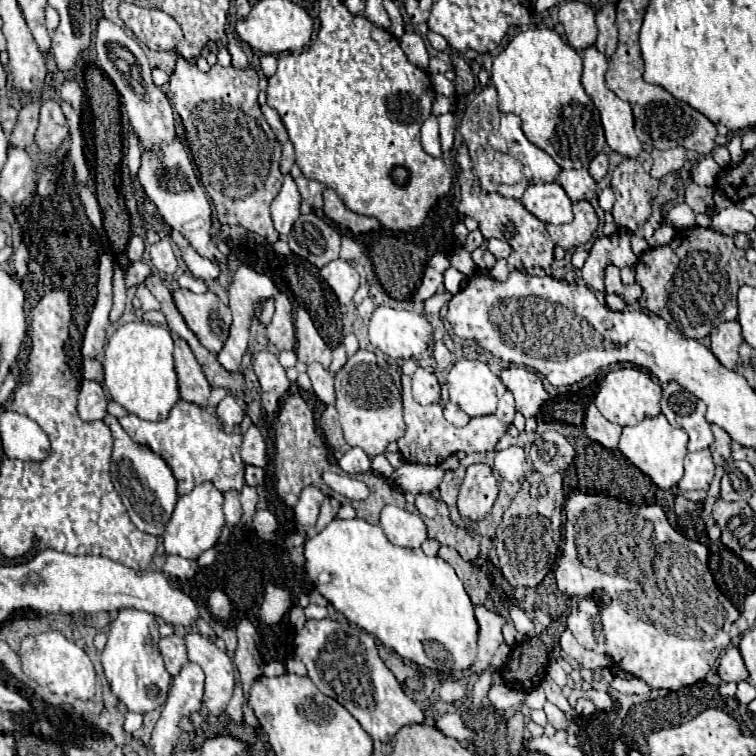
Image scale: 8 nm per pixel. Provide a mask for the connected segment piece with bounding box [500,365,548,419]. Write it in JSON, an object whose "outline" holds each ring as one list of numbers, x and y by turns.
{"outline":[[510,365,500,373,500,379,508,387,508,391,512,391,516,399,516,411,520,411,526,419,534,417,542,403,548,399,548,393,544,391,538,373,526,367]]}

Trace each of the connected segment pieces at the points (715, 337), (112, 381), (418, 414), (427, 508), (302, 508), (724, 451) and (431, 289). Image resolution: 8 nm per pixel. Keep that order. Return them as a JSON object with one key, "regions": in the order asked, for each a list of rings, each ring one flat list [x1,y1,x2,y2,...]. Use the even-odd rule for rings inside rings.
{"regions":[[[726,321,718,327,712,329,710,333,710,349,718,357,718,361,726,369,734,369,738,361,738,349,742,345,742,333,740,333,740,323,738,321]],[[134,321,118,327,104,349,104,385,112,399,126,407,128,413,146,421,168,417,172,405,180,399,176,371,172,361,174,341,170,331,148,321]],[[402,375,402,399,404,399,404,421,406,421,406,433,398,439,398,449,402,455,402,461,406,463,420,463,420,465,440,465,446,457,464,451,494,451,498,439,506,433,506,427,496,419,496,415,486,417,474,417,466,427,454,427,448,423,442,415,442,405,420,405,412,399,410,393,410,379,408,375]],[[416,495,416,507,424,517,436,517,436,499,430,495]],[[314,485,304,487,304,491,300,493,300,499,298,499,298,505,294,507,294,517,300,530,308,534,314,533,318,509,320,509,322,501,324,501,324,493,318,487,314,487]],[[712,425,712,433,714,433,714,443,710,445,710,451,712,451,714,463,716,465,724,465,724,461,730,457,730,443,732,443,732,439,718,425]],[[428,267,428,269,424,271,422,283,420,283,420,287,418,287,418,291,416,291,414,297,416,297,418,301,426,301,428,297,432,297,434,293,440,291,442,283,444,283,444,275,442,275,440,271,436,271,434,267]]]}

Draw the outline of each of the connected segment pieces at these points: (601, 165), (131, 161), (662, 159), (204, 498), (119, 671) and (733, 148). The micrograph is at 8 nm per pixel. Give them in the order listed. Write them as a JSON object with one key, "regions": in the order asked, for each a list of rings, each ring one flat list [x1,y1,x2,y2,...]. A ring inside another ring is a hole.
{"regions":[[[604,153,596,155,596,159,592,159,592,163,590,163,590,171,596,181,602,181,608,173,608,157]],[[130,131,130,137,128,137,128,167,130,167,132,177,136,177,136,173,138,173,140,155,142,155,142,147,140,147,138,135,134,131]],[[674,147,668,151,660,151,660,149,652,149,652,169,650,175,652,177,662,177,666,173,678,171,684,163,686,163,686,149,684,147]],[[202,483,194,487,188,495,182,495,176,503,172,519,162,535,164,549,168,555,180,555,184,559,198,559,204,551,216,545,224,527,224,495,210,483]],[[136,609,118,611,118,617,110,623,108,643,102,651,102,667,110,683,112,693,130,709,148,713,166,703,170,673,164,669,164,663,158,653,158,621,154,615]],[[738,133,730,137,730,141,728,141,728,151,730,151,730,155,732,155,730,167,732,167,732,165,738,165,738,163,742,161,742,157,744,157,744,151,742,151,742,137,740,137]]]}

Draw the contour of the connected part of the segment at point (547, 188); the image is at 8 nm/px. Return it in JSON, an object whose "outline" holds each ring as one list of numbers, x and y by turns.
{"outline":[[558,183,530,185,522,195,522,205,544,223,562,225,572,221,572,201]]}

